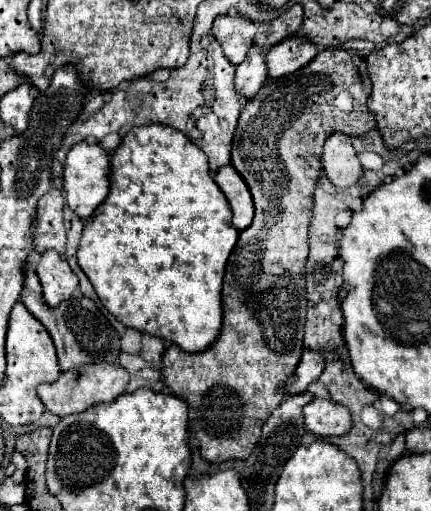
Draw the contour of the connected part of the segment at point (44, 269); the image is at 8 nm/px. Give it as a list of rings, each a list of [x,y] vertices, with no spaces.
[[[46,250],[40,256],[40,262],[36,266],[36,274],[40,278],[42,290],[44,290],[44,300],[54,308],[62,300],[68,300],[78,286],[78,278],[68,266],[68,262],[56,252],[56,250]]]

